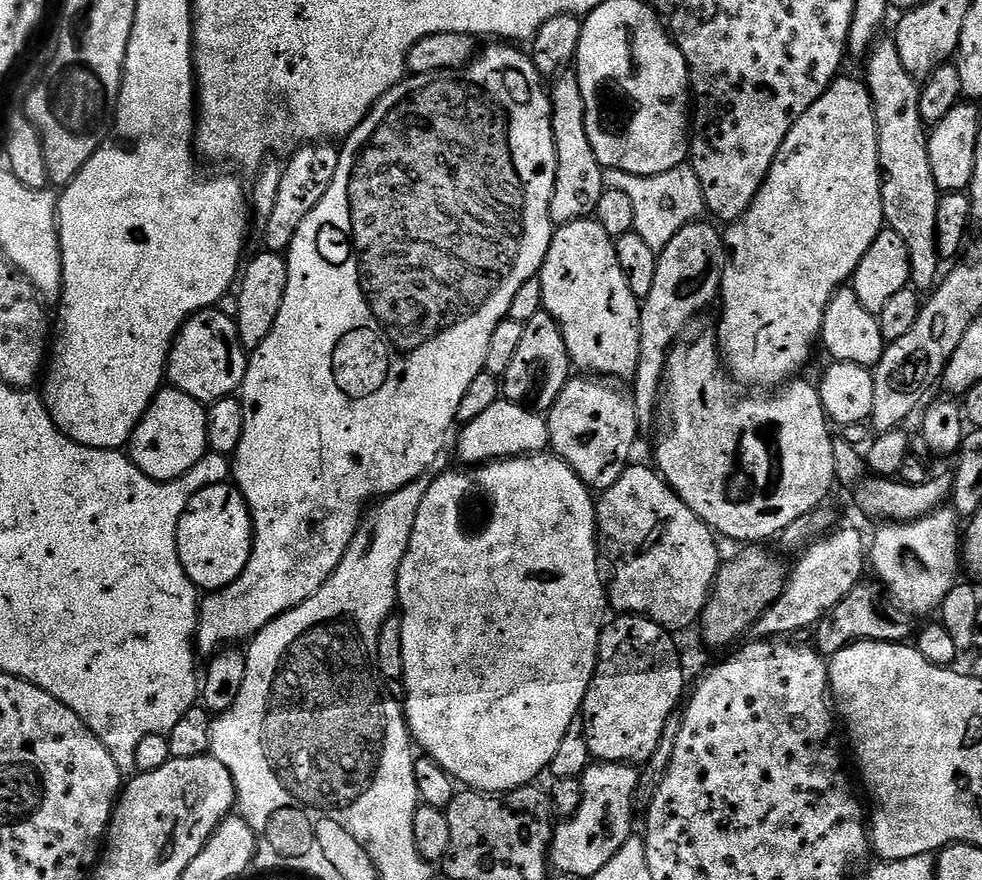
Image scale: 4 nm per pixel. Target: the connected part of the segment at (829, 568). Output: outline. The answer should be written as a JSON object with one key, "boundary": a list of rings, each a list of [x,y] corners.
{"boundary":[[[852,528],[841,532],[829,531],[815,542],[809,543],[804,557],[791,569],[788,582],[782,594],[756,620],[755,635],[760,638],[788,638],[791,632],[800,632],[803,628],[811,629],[820,620],[831,613],[832,609],[861,583],[860,576],[866,572],[866,540],[863,540]]]}

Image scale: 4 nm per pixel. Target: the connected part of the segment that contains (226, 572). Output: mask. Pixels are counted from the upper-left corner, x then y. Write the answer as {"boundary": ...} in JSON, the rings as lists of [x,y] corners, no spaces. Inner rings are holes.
{"boundary":[[[227,483],[198,490],[178,522],[178,558],[188,579],[200,590],[227,588],[246,570],[251,553],[252,515],[239,488]]]}

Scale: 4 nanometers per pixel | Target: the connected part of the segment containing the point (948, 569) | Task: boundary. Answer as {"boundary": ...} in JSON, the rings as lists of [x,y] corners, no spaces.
{"boundary":[[[945,506],[945,508],[940,508],[937,512],[932,512],[929,516],[925,514],[918,515],[917,518],[909,520],[907,522],[888,522],[876,532],[876,537],[870,540],[870,568],[876,571],[875,579],[879,581],[882,585],[883,591],[886,593],[887,599],[896,607],[899,612],[904,613],[905,616],[909,618],[917,618],[916,616],[928,616],[939,609],[941,602],[946,598],[946,594],[950,594],[950,590],[953,586],[958,583],[958,576],[956,576],[956,571],[961,571],[962,568],[962,528],[958,525],[958,517],[951,507]]]}

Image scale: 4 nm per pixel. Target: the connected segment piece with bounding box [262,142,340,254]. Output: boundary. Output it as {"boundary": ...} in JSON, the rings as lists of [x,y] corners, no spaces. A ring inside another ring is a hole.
{"boundary":[[[313,142],[305,144],[293,151],[292,156],[283,165],[282,183],[278,186],[278,199],[270,218],[262,226],[264,232],[263,247],[269,252],[287,253],[294,242],[294,234],[298,234],[298,226],[306,222],[306,214],[322,202],[330,182],[334,182],[334,174],[338,170],[340,148],[332,142]]]}

